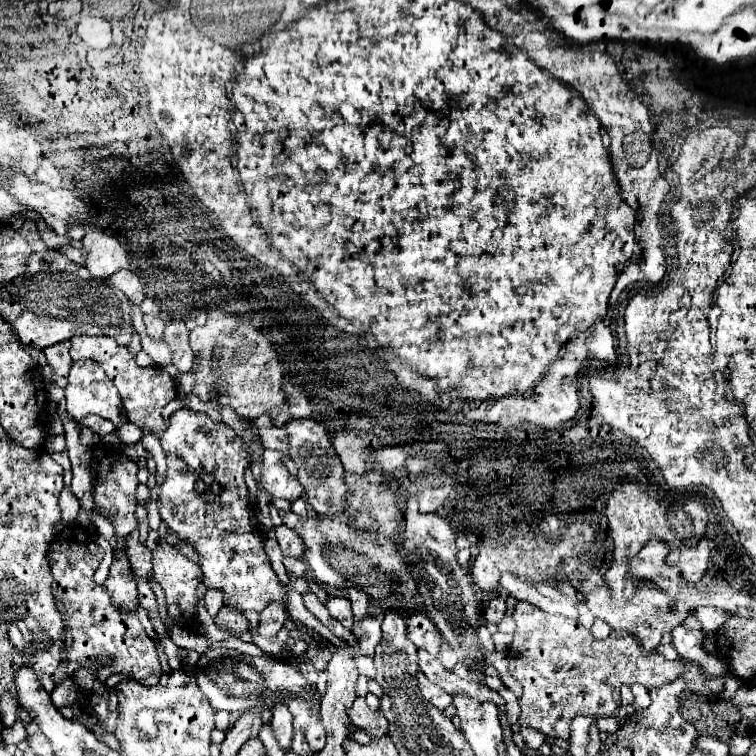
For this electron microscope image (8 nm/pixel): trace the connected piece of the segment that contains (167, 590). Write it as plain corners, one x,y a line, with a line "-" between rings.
159,539
155,543
155,551
153,551
153,573
155,573
155,579
157,583
161,585
163,593
165,593
165,599
167,599
167,611
169,611
169,621
175,623
175,625
189,625
189,623
195,623
195,605
197,605
197,587
203,579
201,575
201,569
197,563
189,561
179,549
175,549
173,545
165,543
163,539

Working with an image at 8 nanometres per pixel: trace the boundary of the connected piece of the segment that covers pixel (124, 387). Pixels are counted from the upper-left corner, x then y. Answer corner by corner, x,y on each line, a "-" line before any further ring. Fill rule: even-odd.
75,335
71,339
71,357
77,359
93,359
113,381
113,385
119,391
119,397
123,401
125,413
131,423
135,423
139,429
149,429
153,435
161,437
167,429
167,423
161,415
163,407
175,397
175,381
173,377
159,365
153,367
139,367
135,363
135,355
129,353
127,347
119,347
115,339
111,337
89,337
89,335

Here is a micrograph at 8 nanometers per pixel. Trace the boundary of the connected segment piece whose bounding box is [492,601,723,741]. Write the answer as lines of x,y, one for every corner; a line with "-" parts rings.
517,601
517,605
515,605
515,609
513,609
513,617
515,617
515,623
516,623
516,628
514,633
512,634
503,633
503,632
500,632
498,629
499,634
493,635
492,638
493,638
493,641
497,641
498,638
511,638
511,647
508,647
509,649
506,652
499,652
499,653
505,653
505,655
507,655
507,659
509,659
509,673
511,673
511,675
513,675
513,677
515,677
515,679
517,679
517,681
519,681
519,683
523,685
523,697
519,699
519,705
521,705
521,715
519,715
519,719
517,719
517,723
519,723
521,727
531,727
531,729
537,729
537,731
541,731
541,733
543,733
543,735
547,735
547,737
557,737
557,739
565,739
565,741
567,741
567,739
569,739
569,725
571,725
571,721
573,721
573,719
575,719
577,715
593,715
593,717
609,717
609,715
613,715
613,711
615,711
615,709
617,709
617,707
621,705
621,695
619,695
619,689
621,689
621,685
633,685
633,683
641,683
641,685
645,685
647,689
653,689
653,687
661,687
663,683
669,683
669,681
673,681
675,677
679,677
679,675
683,675
683,677
687,679
687,687
689,687
689,689
691,689
693,693
697,693
697,695
703,695
703,697
707,697
707,695
715,695
717,691
721,691
721,689
723,689
723,677
717,677
717,679
711,679
711,681
709,681
709,685
705,685
705,675
703,675
703,671
701,671
701,667
699,667
697,663
685,663
683,659
681,659
681,663
679,663
679,661
665,661
665,659
663,659
661,655
657,655
657,653
651,653
651,655
647,655
647,653
645,653
645,651
643,651
643,649
639,647
639,643
637,643
637,639
635,639
635,637
633,637
631,633
627,633
627,631
611,631
611,633
609,633
609,637
605,637
605,639
595,639
595,637
591,635
591,631
589,631
589,629
585,629
585,627
583,627
583,625
581,625
581,623
579,623
577,619
567,619
567,617
563,617
563,615
549,615
549,613
545,613
545,611
541,611
539,607
535,607
535,605
531,605
531,603
527,603
527,601

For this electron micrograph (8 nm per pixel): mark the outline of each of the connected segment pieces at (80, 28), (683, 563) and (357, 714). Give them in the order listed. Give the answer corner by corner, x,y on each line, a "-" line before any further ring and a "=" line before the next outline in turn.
83,17
77,23
77,35
91,49
107,49
111,43
111,25
103,17
=
703,537
697,547
677,547
671,549
667,555
667,561
671,565
677,565
679,571
687,577
689,583
695,583
703,577
705,569
707,569
707,537
=
357,697
351,705
351,709
347,709
347,715
351,719
351,723
355,723
355,727
367,731
371,735
371,739
379,739
387,735
387,719
383,717
381,711
373,711
367,707
365,697

